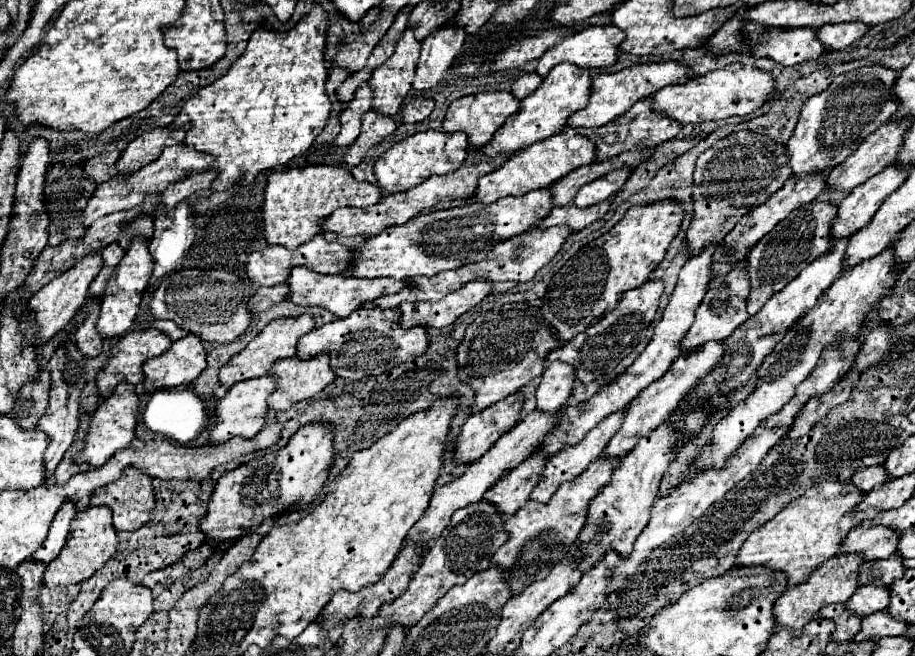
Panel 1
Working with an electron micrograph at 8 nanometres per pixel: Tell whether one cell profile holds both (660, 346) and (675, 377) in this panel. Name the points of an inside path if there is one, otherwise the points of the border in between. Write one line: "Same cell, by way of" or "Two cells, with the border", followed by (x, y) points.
Two cells, with the border (640, 395), (641, 391), (649, 387), (653, 381), (661, 379), (669, 370), (669, 367), (672, 367), (675, 359), (679, 355), (684, 354), (684, 352)

